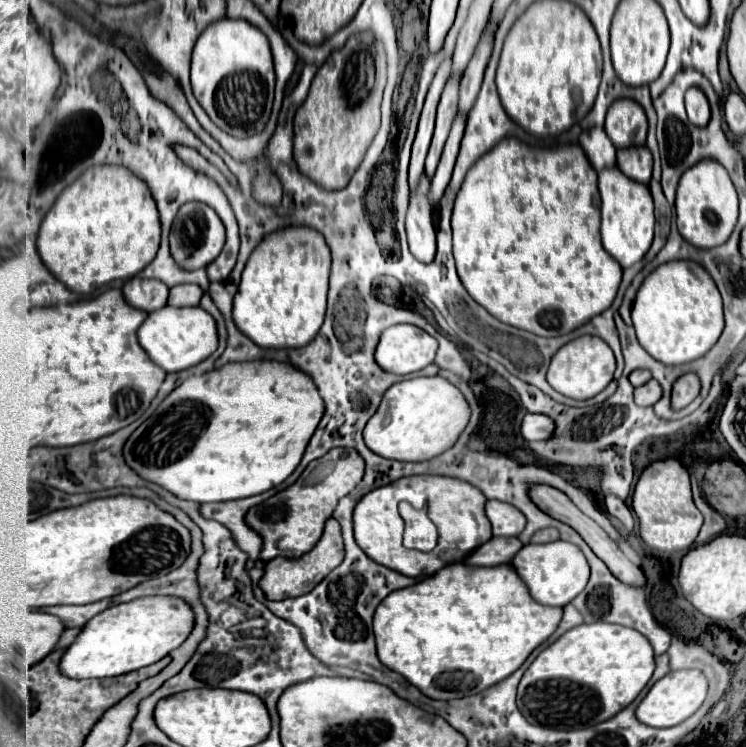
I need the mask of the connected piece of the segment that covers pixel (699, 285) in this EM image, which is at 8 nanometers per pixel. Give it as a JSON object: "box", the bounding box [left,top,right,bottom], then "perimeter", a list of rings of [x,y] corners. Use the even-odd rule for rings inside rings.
{"box":[633,261,723,365],"perimeter":[[[671,261],[645,277],[637,291],[633,327],[641,347],[663,365],[685,365],[703,357],[723,331],[723,303],[711,275],[695,261]]]}

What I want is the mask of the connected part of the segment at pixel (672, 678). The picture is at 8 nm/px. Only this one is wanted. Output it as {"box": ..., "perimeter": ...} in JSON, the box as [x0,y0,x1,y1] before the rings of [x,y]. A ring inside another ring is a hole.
{"box":[635,669,707,727],"perimeter":[[[683,669],[683,671],[671,671],[667,673],[663,679],[659,679],[649,693],[645,695],[645,699],[639,703],[635,717],[649,727],[673,727],[683,723],[685,719],[689,719],[705,701],[707,695],[707,679],[701,671],[697,669]]]}

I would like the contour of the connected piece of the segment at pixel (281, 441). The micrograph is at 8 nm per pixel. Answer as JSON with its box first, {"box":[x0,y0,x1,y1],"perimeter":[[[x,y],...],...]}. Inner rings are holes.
{"box":[123,361,323,503],"perimeter":[[[251,361],[251,363],[227,363],[221,369],[213,369],[209,373],[203,373],[199,377],[189,377],[185,379],[179,387],[175,387],[163,401],[161,405],[155,409],[155,413],[141,423],[131,437],[127,439],[125,447],[123,447],[123,457],[125,463],[145,481],[157,483],[163,489],[167,489],[169,493],[173,493],[179,499],[187,499],[187,501],[195,501],[195,503],[211,503],[211,501],[231,501],[231,499],[243,499],[243,497],[251,497],[251,495],[259,495],[279,483],[283,483],[299,465],[303,451],[315,431],[315,427],[319,425],[323,417],[323,399],[313,383],[313,379],[309,375],[305,375],[303,371],[295,369],[289,363],[277,363],[277,361]]]}

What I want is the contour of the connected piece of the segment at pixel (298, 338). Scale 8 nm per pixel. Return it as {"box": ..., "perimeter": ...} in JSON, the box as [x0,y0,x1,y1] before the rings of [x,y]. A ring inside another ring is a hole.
{"box":[233,227,329,349],"perimeter":[[[287,227],[269,233],[255,247],[243,269],[233,299],[237,329],[263,349],[297,349],[309,345],[325,317],[329,265],[329,247],[315,229]]]}

